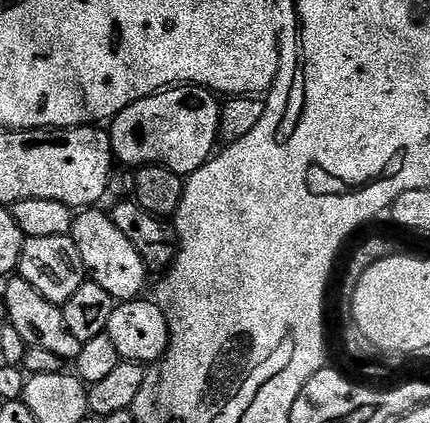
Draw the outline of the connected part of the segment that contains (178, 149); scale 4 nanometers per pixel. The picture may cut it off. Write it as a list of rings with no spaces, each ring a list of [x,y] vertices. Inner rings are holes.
[[[194,82],[132,102],[132,106],[120,110],[120,114],[109,121],[108,131],[115,161],[119,165],[131,164],[134,170],[158,165],[185,178],[200,170],[200,166],[211,158],[203,153],[203,110],[200,107],[200,88]]]

